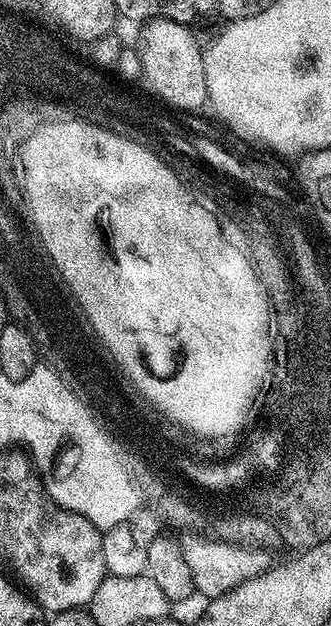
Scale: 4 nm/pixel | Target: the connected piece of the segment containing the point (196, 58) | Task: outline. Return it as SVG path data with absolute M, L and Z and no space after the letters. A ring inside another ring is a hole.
M159 19L147 22L141 29L144 29L140 33L144 42L138 45L138 52L144 65L148 65L150 83L155 83L157 91L176 101L176 105L194 105L200 109L207 102L206 75L202 45L196 42L193 30L176 21Z

